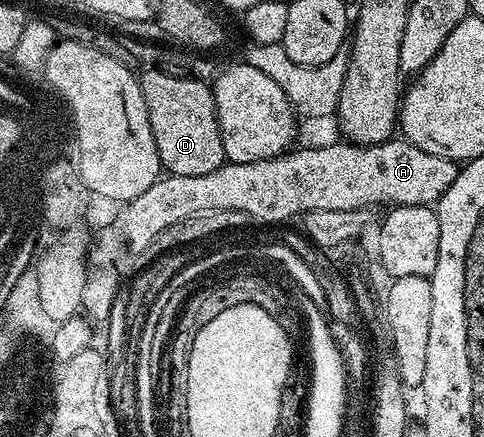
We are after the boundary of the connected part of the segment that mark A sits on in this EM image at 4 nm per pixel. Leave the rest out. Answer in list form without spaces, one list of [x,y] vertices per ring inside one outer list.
[[[392,138],[384,144],[353,144],[338,142],[327,144],[324,148],[299,148],[288,150],[282,156],[274,156],[268,160],[233,164],[224,162],[217,170],[210,174],[196,176],[160,175],[158,180],[145,190],[145,194],[137,194],[137,198],[126,201],[119,212],[119,228],[107,228],[99,236],[99,260],[107,264],[119,256],[123,248],[123,240],[131,243],[130,251],[141,251],[161,230],[173,226],[173,222],[181,222],[190,216],[206,214],[208,212],[224,212],[225,210],[241,210],[252,221],[264,220],[267,224],[279,224],[290,216],[302,217],[308,212],[316,210],[357,211],[370,209],[373,204],[387,204],[386,206],[413,206],[414,204],[434,205],[453,186],[459,168],[456,161],[449,158],[437,158],[437,154],[425,154],[425,150],[417,150],[408,140]]]

